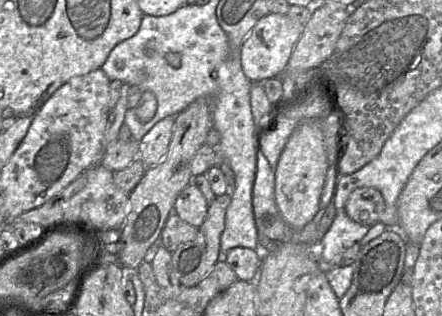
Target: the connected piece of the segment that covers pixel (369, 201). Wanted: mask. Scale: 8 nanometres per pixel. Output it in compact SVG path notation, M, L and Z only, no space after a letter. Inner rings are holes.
M372 187L355 189L345 204L346 214L350 219L364 226L372 227L378 222L385 210L385 201Z

